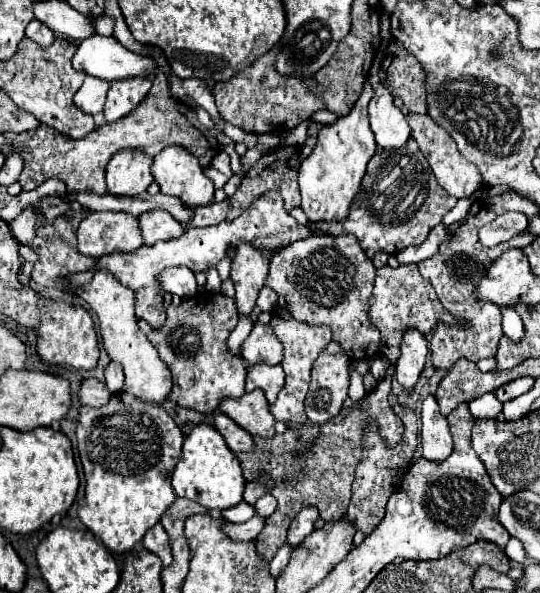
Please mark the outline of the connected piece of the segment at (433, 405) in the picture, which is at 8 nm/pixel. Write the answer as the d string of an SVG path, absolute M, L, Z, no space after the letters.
M427 397L421 409L421 453L429 461L445 461L453 451L453 439L449 435L449 423L439 413L435 397Z

